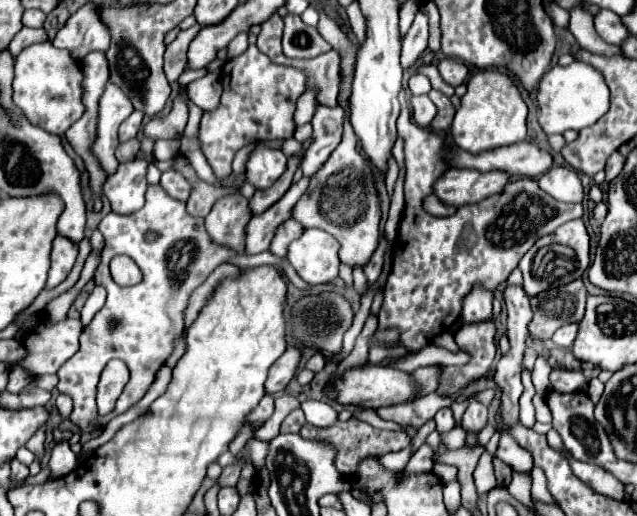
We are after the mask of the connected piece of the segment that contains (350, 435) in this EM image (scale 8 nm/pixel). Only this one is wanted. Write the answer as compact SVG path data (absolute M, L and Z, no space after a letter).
M351 418L347 422L337 422L331 428L317 428L313 424L305 424L299 434L303 434L305 438L311 438L311 440L331 442L331 446L335 446L335 452L337 452L337 456L335 456L335 468L339 470L339 474L343 474L349 480L355 478L357 466L359 466L361 460L365 460L365 458L381 458L381 456L385 456L389 452L397 452L397 450L407 448L409 442L411 442L411 438L405 432L377 430L377 428L369 426L367 422L357 420L357 418Z

